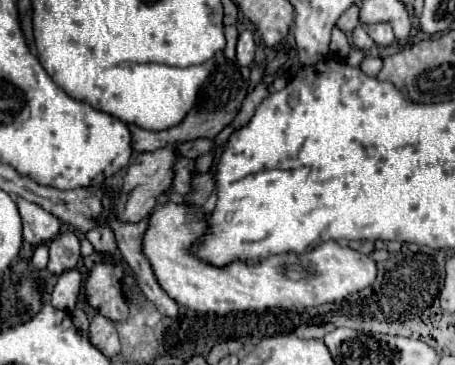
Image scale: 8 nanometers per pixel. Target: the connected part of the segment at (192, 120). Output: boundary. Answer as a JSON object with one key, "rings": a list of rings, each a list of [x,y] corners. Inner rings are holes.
{"rings":[[[233,25],[225,27],[225,37],[227,37],[227,47],[223,51],[223,59],[219,59],[215,71],[207,77],[207,81],[201,87],[199,99],[195,103],[195,107],[185,115],[185,119],[165,131],[147,131],[147,129],[139,129],[135,125],[129,125],[131,131],[131,143],[133,143],[133,151],[137,153],[149,153],[149,151],[157,151],[169,145],[177,145],[183,141],[191,141],[191,139],[199,139],[199,137],[209,137],[213,139],[227,123],[233,121],[233,117],[237,115],[245,95],[247,95],[247,87],[249,87],[249,69],[241,67],[235,59],[235,43],[237,43],[237,29]]]}

